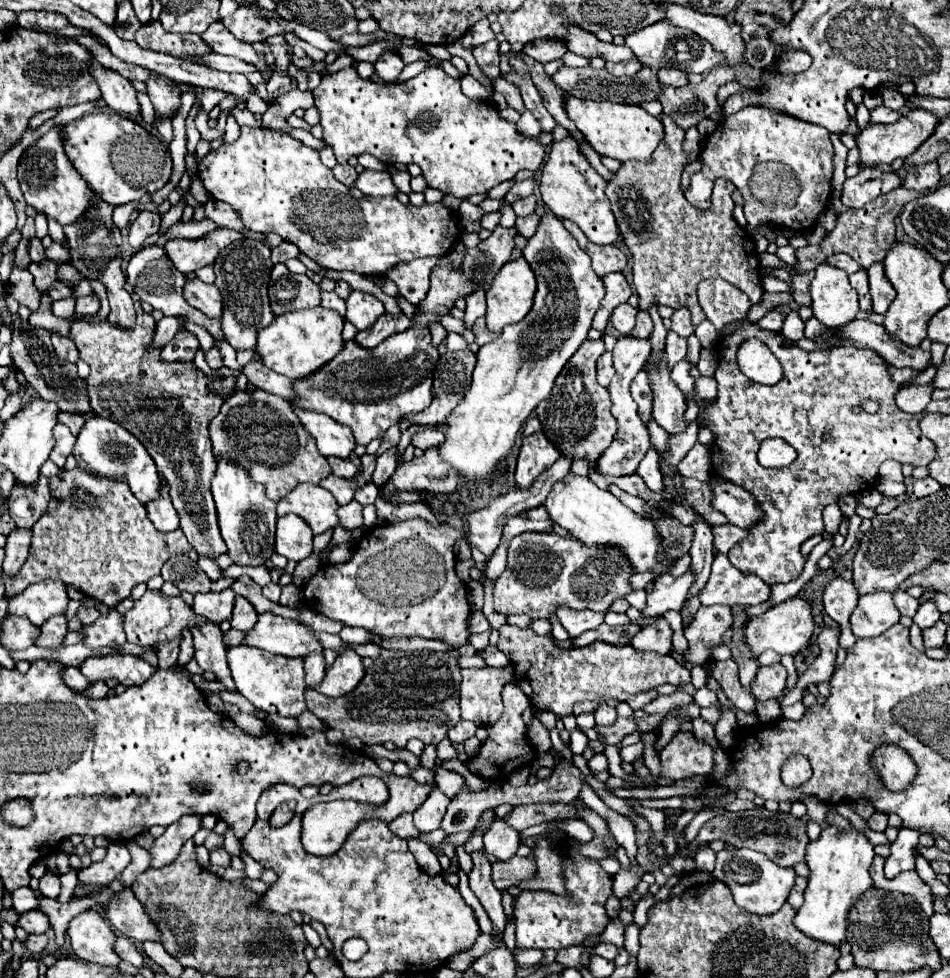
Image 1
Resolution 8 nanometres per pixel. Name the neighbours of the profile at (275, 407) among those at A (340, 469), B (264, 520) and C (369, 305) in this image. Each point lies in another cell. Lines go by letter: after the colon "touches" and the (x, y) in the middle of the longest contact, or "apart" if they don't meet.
A: touches (329, 465)
B: touches (249, 474)
C: apart

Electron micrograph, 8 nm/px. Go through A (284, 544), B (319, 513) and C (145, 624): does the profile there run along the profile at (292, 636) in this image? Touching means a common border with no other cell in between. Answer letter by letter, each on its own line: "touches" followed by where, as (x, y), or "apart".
A: apart
B: apart
C: apart

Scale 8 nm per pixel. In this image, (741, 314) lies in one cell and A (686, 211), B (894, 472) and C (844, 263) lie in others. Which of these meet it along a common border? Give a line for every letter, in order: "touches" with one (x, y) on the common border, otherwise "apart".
A: touches (725, 280)
B: touches (886, 460)
C: apart

